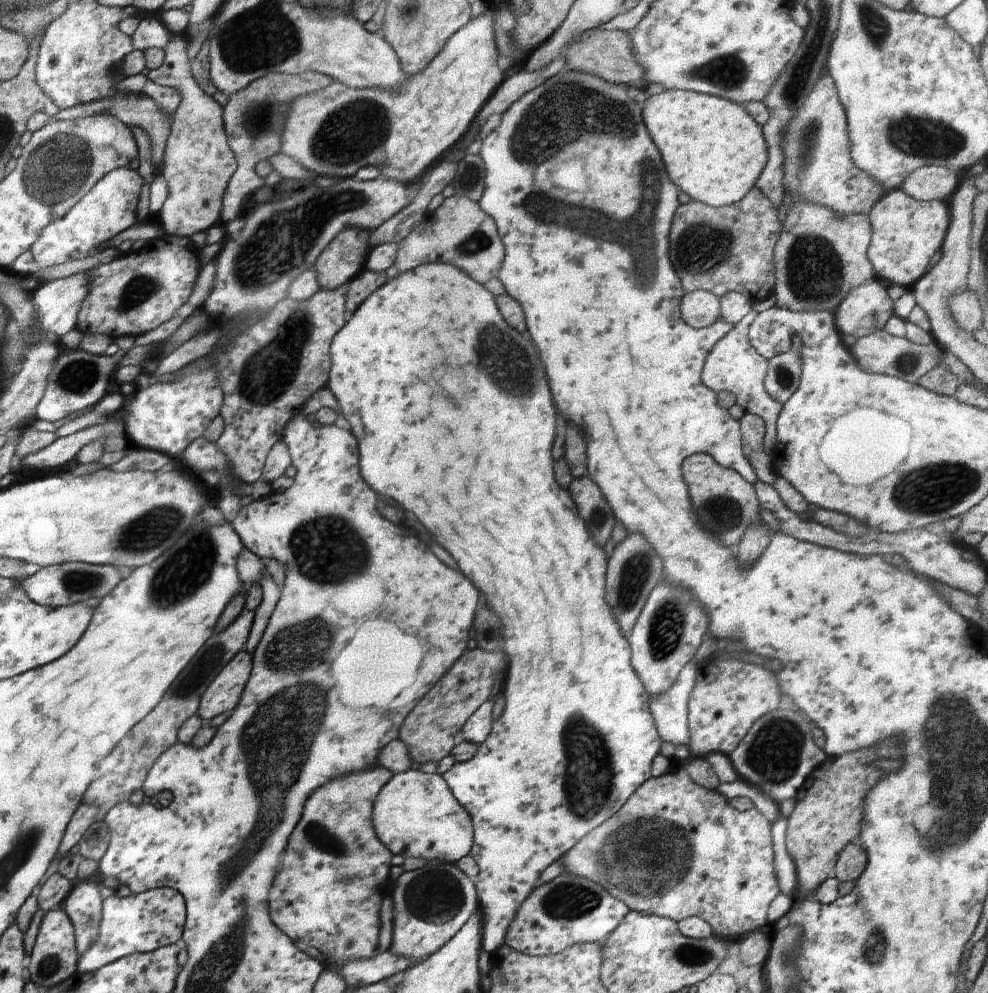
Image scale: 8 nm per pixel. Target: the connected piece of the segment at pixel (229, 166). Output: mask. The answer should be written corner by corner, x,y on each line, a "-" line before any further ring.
183,34
174,35
164,52
164,63
151,72
147,78
156,85
175,87
181,97
178,109
173,113
170,137
163,155
161,174
168,185
168,199
158,213
162,220
161,226
167,235
181,238
191,238
198,232
206,232
220,223
221,207
225,196
226,186
237,170
234,152
230,149
225,134
223,108
215,100
203,92
191,73
191,63
187,57
188,42

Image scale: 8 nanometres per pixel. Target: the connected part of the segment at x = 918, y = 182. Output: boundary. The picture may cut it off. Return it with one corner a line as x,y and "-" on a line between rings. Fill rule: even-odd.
927,165
914,170
901,189
906,195
920,201
945,201
959,188
960,179
948,168

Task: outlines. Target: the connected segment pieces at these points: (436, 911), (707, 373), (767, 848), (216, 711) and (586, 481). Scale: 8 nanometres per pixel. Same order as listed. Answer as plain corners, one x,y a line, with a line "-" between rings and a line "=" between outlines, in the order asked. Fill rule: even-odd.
441,860
428,861
425,866
414,871
405,871
394,882
391,892
394,902
393,940
388,948
395,954
410,957
415,962
424,961
438,951
449,939
456,935
479,908
475,884
468,879
454,863
=
756,310
746,314
743,320
740,320
732,330
714,344
706,356
701,376
702,384
708,386
714,393
723,391
731,393
735,397
735,402
744,409
745,413
762,418
766,424
764,451
771,456
773,447
777,444
775,425
781,412
781,405
767,394
763,384
767,376
769,360
758,354
748,339
749,327
757,314
=
680,769
674,774
664,774
658,778
651,777
644,782
632,794
631,798
618,810
611,818
602,822
595,830
586,834
569,852
566,852
560,859
560,864
564,867
564,872
583,877
591,882
602,886
612,898
616,898
629,909
648,915
666,917
676,922
689,917
699,917
710,927
714,936
727,940
730,938
740,938
744,934
758,931
759,928
768,924
768,910
771,902
781,894
778,880
774,872
773,864
773,839
771,834
771,823
768,815
760,813
755,807
748,811
738,811
727,804
726,798
717,791
708,791
697,786
687,776
685,769
=
241,651
232,658
228,665
211,682
202,694
197,716
203,722
209,722
214,717
235,710
251,676
252,654
=
580,478
574,480
568,488
576,513
584,520
588,534
594,538
596,544
605,546
611,538
616,520
608,502
604,502
598,486
590,478

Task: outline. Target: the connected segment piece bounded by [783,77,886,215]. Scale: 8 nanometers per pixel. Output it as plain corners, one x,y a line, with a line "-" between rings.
821,77
797,111
785,135
783,154
783,185
790,190
794,203
809,201
839,214
868,215
886,193
867,173
853,165
846,114
831,77

